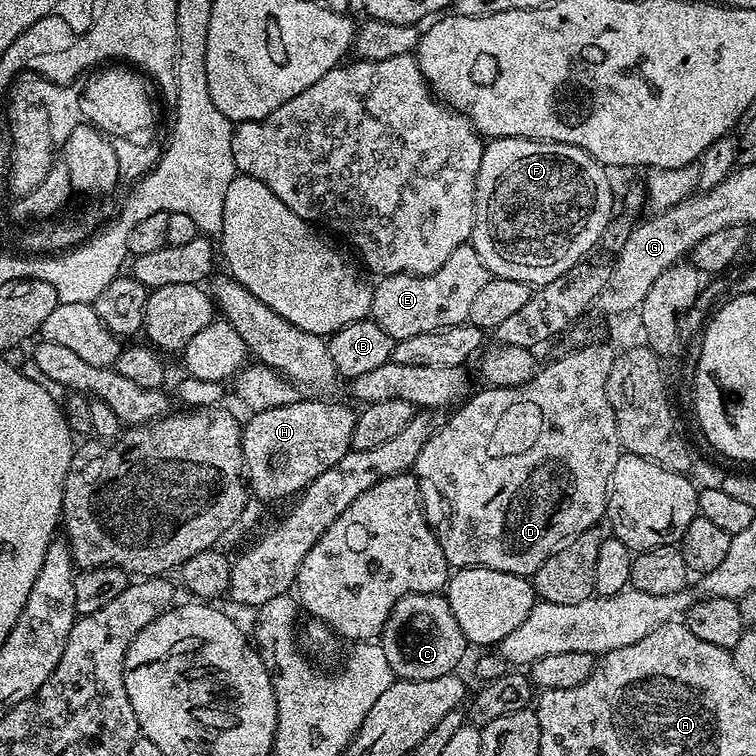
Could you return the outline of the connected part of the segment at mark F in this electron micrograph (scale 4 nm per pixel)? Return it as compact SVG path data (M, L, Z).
M500 136L493 137L485 143L482 163L478 170L478 178L475 179L475 224L471 232L471 246L482 258L483 265L486 266L489 275L494 278L504 277L511 280L521 281L523 284L531 284L540 287L565 277L573 271L582 257L584 257L594 246L601 243L603 232L614 216L612 208L615 204L610 184L611 176L603 164L598 163L588 152L580 147L570 146L564 143L554 143L552 141L522 139L520 136Z

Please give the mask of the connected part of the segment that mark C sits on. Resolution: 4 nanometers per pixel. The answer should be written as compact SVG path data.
M438 592L403 596L394 610L390 610L390 618L385 622L378 642L386 650L393 677L402 680L429 680L453 675L464 651L470 648L462 634L462 626L458 626L458 618L454 618L454 610L450 610L447 595Z

